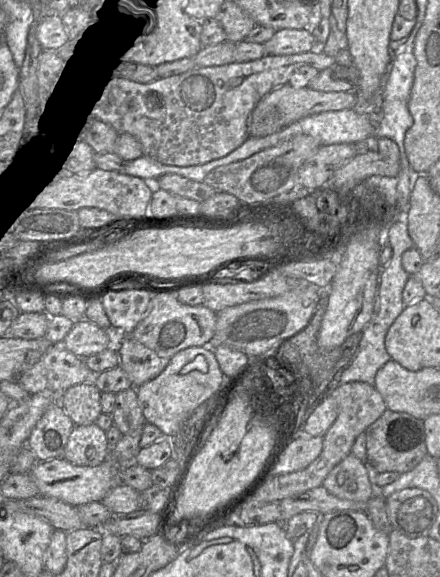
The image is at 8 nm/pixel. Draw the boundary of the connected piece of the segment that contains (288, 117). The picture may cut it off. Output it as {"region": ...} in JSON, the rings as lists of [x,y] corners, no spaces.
{"region":[[[288,83],[273,89],[256,104],[247,119],[248,138],[261,138],[276,133],[305,117],[327,111],[353,109],[357,103],[354,92],[322,92],[308,87],[293,88]]]}

